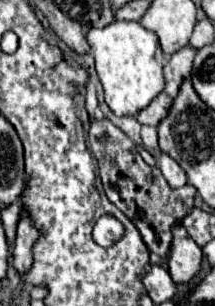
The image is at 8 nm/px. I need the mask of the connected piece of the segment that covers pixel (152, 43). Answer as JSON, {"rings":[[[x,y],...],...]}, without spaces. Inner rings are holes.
{"rings":[[[113,21],[103,29],[91,29],[87,41],[105,89],[105,103],[117,117],[137,115],[163,91],[163,51],[155,33],[135,21]]]}

